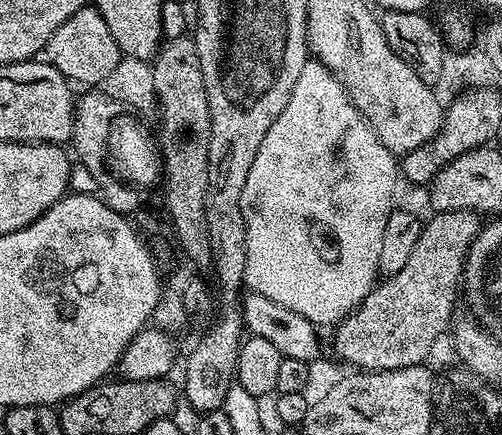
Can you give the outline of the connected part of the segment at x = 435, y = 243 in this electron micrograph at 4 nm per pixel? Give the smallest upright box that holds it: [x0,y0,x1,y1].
[332,210,474,372]

